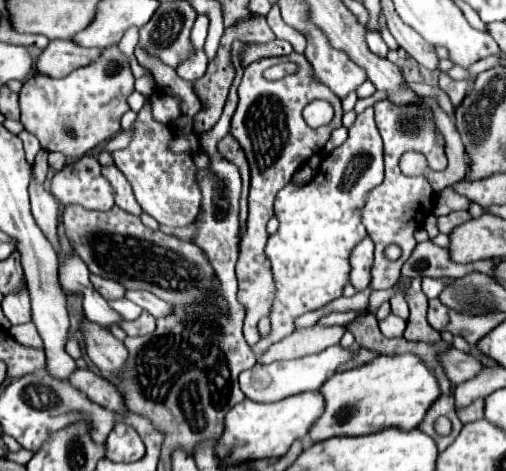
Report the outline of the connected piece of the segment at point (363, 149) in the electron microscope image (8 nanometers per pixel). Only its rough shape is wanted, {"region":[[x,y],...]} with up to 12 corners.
{"region":[[373,107],[275,199],[271,333],[341,297],[383,181]]}

